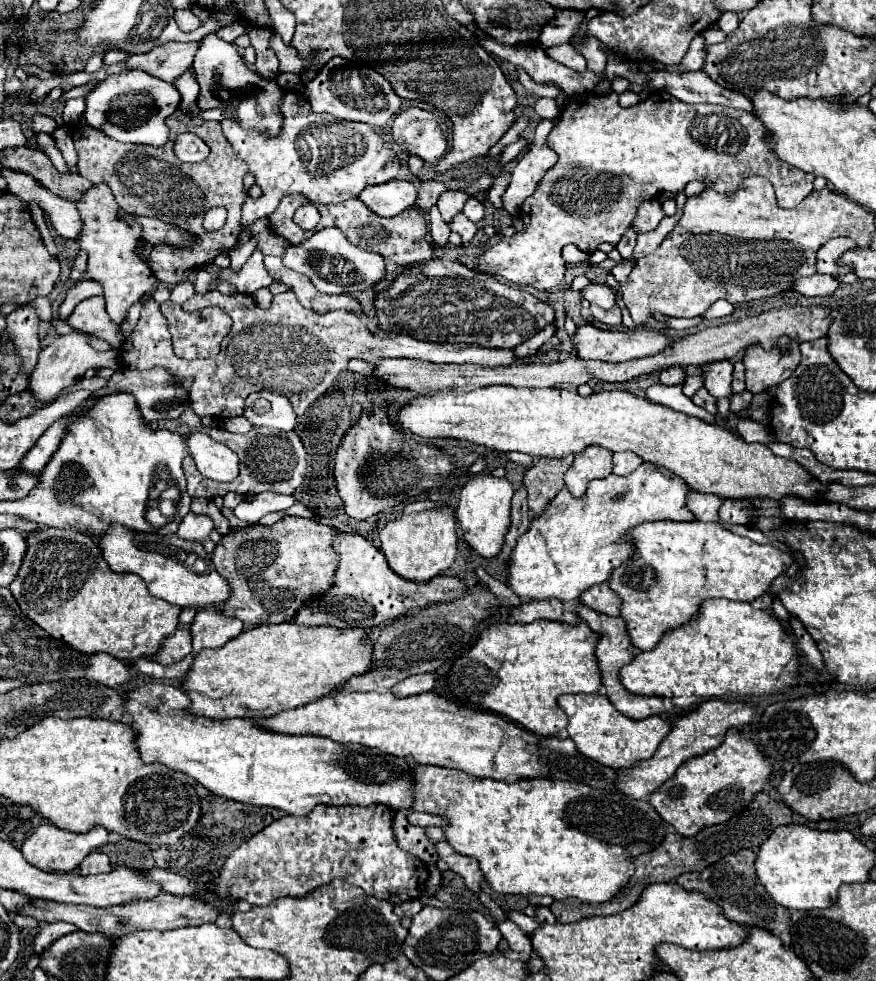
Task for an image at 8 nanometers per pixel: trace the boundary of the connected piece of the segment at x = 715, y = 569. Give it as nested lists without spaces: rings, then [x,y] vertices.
[[[700,520],[644,522],[632,528],[628,536],[632,536],[634,554],[630,560],[622,562],[618,568],[612,570],[608,586],[622,600],[620,616],[626,622],[632,646],[638,650],[652,650],[668,628],[676,628],[686,620],[690,620],[698,612],[702,600],[728,598],[728,600],[752,602],[754,598],[764,596],[770,588],[770,582],[782,572],[786,572],[788,566],[792,564],[790,554],[782,552],[780,548],[772,544],[756,544],[750,538],[734,534],[720,522],[700,522]]]

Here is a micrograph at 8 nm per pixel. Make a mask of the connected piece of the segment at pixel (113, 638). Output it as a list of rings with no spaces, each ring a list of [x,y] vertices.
[[[40,526],[38,530],[28,532],[26,544],[28,548],[22,566],[16,580],[10,584],[10,590],[22,612],[26,612],[30,620],[44,628],[52,638],[58,638],[84,654],[108,652],[122,660],[136,660],[142,656],[152,656],[160,648],[164,636],[170,636],[176,630],[180,608],[150,596],[140,576],[132,572],[110,570],[102,558],[96,536]]]

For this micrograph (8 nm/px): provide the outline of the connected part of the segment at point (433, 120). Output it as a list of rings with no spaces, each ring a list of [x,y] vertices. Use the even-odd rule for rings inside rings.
[[[418,106],[400,110],[394,116],[390,134],[402,150],[422,158],[426,164],[438,164],[448,148],[448,136],[438,116]]]

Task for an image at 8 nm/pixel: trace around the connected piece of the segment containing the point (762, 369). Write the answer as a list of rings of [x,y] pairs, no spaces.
[[[786,340],[786,348],[774,346],[772,350],[762,350],[758,344],[748,346],[744,352],[746,390],[756,394],[784,382],[794,372],[798,362],[800,350],[794,340]]]

